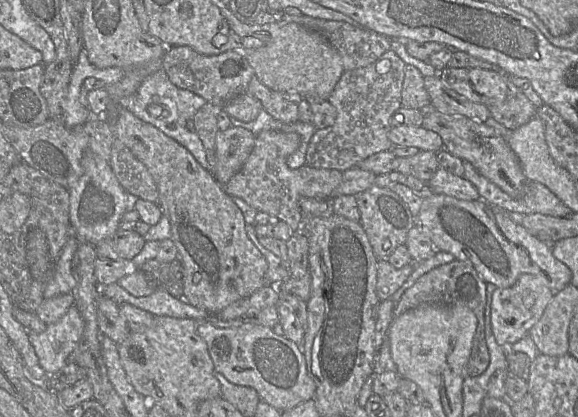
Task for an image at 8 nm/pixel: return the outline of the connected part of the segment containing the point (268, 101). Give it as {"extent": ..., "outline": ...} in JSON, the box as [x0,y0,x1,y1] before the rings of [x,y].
{"extent":[247,75,304,124],"outline":[[[255,75],[249,82],[247,94],[258,99],[274,119],[287,124],[299,121],[299,104],[304,99],[302,95],[274,91],[261,83]]]}

